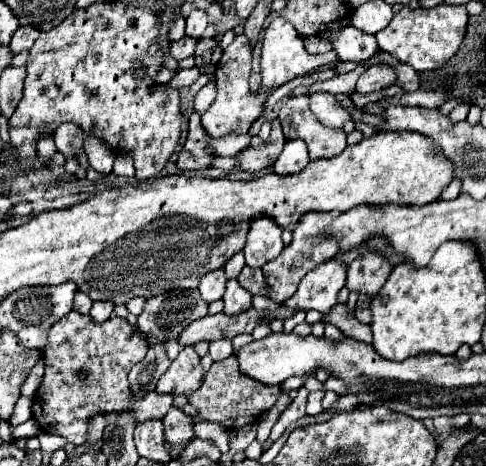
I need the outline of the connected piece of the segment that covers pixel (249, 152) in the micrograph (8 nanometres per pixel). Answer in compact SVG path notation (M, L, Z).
M273 120L273 130L271 136L265 140L261 138L253 138L251 146L245 148L243 152L239 152L235 158L239 160L239 166L247 172L259 172L269 168L271 164L275 164L275 160L279 158L283 146L285 146L285 138L279 126L279 120Z

